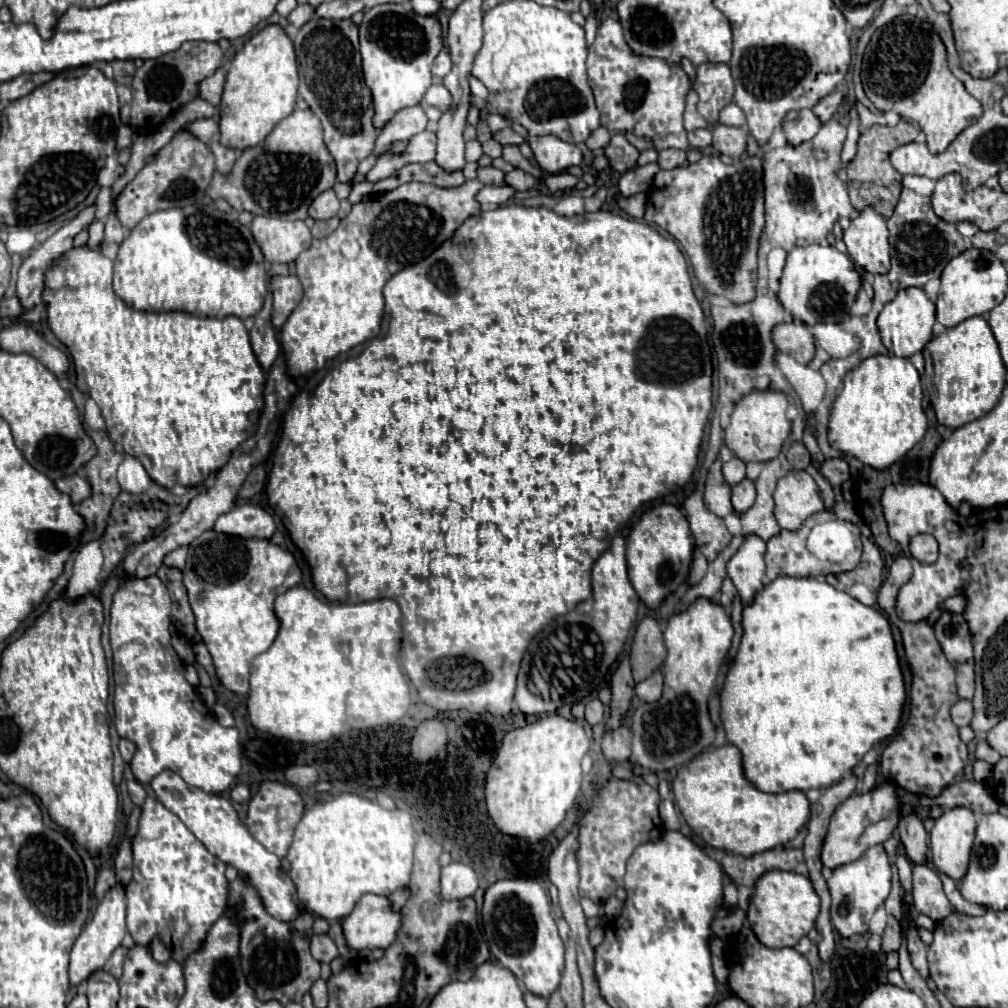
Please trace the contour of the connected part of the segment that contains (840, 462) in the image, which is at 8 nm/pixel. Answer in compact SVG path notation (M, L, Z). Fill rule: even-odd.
M831 458L831 460L825 460L821 466L819 466L819 472L821 476L835 488L835 486L841 486L845 480L849 480L849 466L843 458Z

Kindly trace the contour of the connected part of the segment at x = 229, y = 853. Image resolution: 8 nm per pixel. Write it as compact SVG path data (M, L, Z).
M165 770L159 776L151 780L151 788L157 796L157 800L177 814L181 822L195 834L195 838L219 860L225 864L237 868L241 874L247 874L255 890L261 894L263 904L267 912L279 920L293 920L299 914L299 906L295 902L295 886L289 878L289 874L281 868L281 862L275 854L267 852L253 836L251 832L243 826L239 820L239 814L231 806L231 802L219 794L209 794L203 792L201 788L187 786L179 774Z

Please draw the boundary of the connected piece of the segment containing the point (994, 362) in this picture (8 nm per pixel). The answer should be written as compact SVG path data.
M973 316L935 336L925 348L925 390L939 424L959 428L985 416L1005 386L1005 366L985 318Z

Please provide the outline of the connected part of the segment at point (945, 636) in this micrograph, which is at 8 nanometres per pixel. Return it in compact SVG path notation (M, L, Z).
M943 612L935 626L935 636L951 664L967 662L973 658L973 644L971 644L971 632L967 628L967 620L963 614Z

